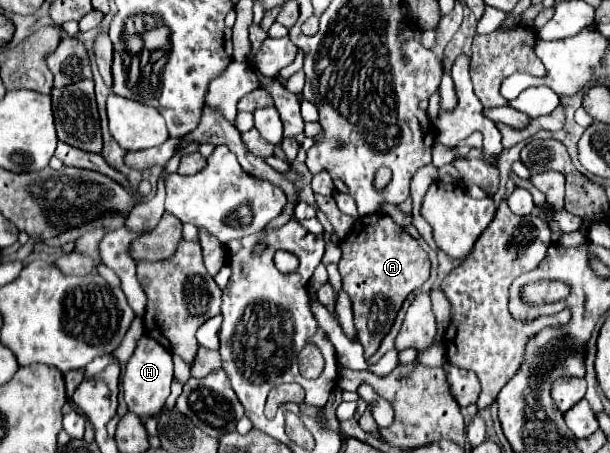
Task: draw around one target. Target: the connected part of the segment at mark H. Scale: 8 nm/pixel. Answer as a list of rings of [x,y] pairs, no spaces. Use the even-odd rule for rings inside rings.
[[[142,336],[138,340],[138,346],[134,350],[134,354],[130,356],[130,360],[126,362],[126,370],[124,370],[124,378],[122,378],[122,386],[124,386],[124,400],[128,404],[128,410],[138,414],[140,418],[148,418],[148,416],[156,416],[166,398],[170,396],[170,384],[172,384],[172,356],[170,352],[156,342],[150,336]]]

